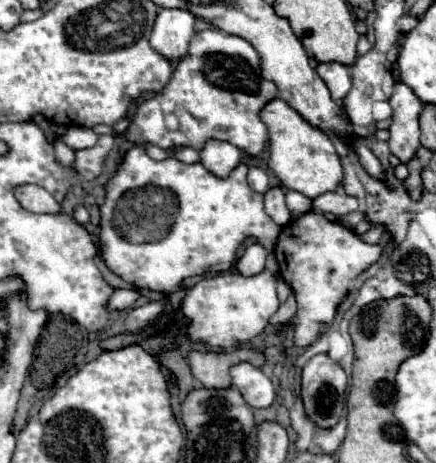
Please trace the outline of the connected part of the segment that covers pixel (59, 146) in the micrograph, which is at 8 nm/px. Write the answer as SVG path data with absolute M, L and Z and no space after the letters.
M56 140L56 142L54 142L54 150L56 150L56 162L60 162L60 164L62 164L62 166L66 166L66 168L72 168L76 150L68 148L62 140Z

